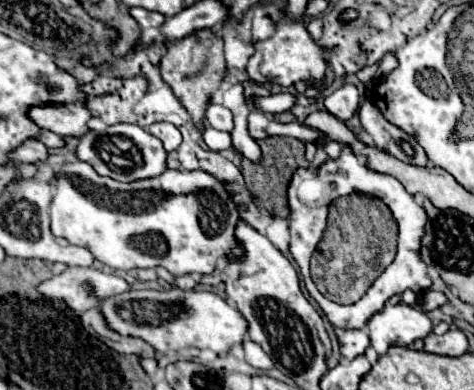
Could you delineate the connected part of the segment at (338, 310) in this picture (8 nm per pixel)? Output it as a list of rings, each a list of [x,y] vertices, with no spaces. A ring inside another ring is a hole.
[[[343,147],[341,157],[335,161],[327,161],[323,163],[323,167],[319,169],[297,169],[293,173],[291,185],[289,185],[289,233],[291,233],[291,243],[289,243],[289,251],[293,255],[293,259],[297,261],[305,287],[309,291],[309,295],[319,303],[321,311],[325,313],[325,317],[329,319],[329,323],[337,329],[363,329],[367,323],[367,317],[371,317],[371,313],[377,313],[379,309],[383,309],[383,305],[397,293],[403,293],[405,289],[411,289],[415,293],[423,293],[431,287],[431,279],[427,277],[427,265],[423,265],[421,257],[419,257],[419,247],[421,247],[421,237],[423,237],[423,225],[425,225],[425,211],[413,201],[413,195],[409,195],[401,183],[391,177],[391,175],[383,175],[383,173],[375,173],[367,167],[363,157],[357,157],[351,153],[351,149]],[[353,193],[365,193],[365,195],[373,195],[377,199],[381,199],[393,213],[397,225],[399,225],[399,247],[397,247],[397,255],[395,261],[373,281],[373,285],[369,287],[369,291],[351,305],[339,305],[329,301],[327,297],[323,297],[319,293],[319,289],[315,287],[315,283],[311,281],[309,275],[309,259],[313,255],[313,251],[317,249],[319,241],[323,239],[323,233],[327,229],[327,213],[329,213],[329,205],[341,197],[341,195],[353,195]]]

